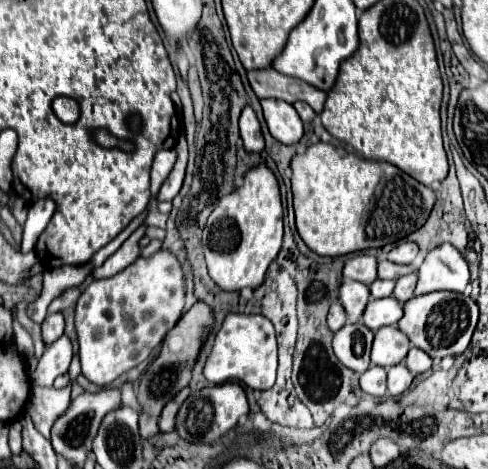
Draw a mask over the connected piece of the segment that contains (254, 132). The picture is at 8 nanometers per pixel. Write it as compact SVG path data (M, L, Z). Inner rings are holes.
M251 105L243 107L241 117L239 117L239 131L241 131L241 139L245 143L247 151L263 151L263 135L261 135L261 127L259 121L255 117L255 111Z

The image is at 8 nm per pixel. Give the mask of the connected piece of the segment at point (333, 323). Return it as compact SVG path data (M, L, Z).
M335 301L335 303L331 305L331 309L329 309L329 315L327 315L327 325L329 325L329 329L335 333L335 331L339 331L345 323L347 323L347 319L345 319L343 305L341 305L339 301Z

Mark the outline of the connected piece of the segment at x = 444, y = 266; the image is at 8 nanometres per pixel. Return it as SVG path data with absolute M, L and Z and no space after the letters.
M441 243L425 255L419 267L419 281L415 295L425 295L431 291L455 291L463 293L469 283L469 267L463 255L451 245Z

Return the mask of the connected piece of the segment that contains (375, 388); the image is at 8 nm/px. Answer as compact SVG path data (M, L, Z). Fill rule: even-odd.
M373 365L361 375L359 385L365 393L375 395L375 397L383 397L385 391L387 391L387 371L383 367Z

